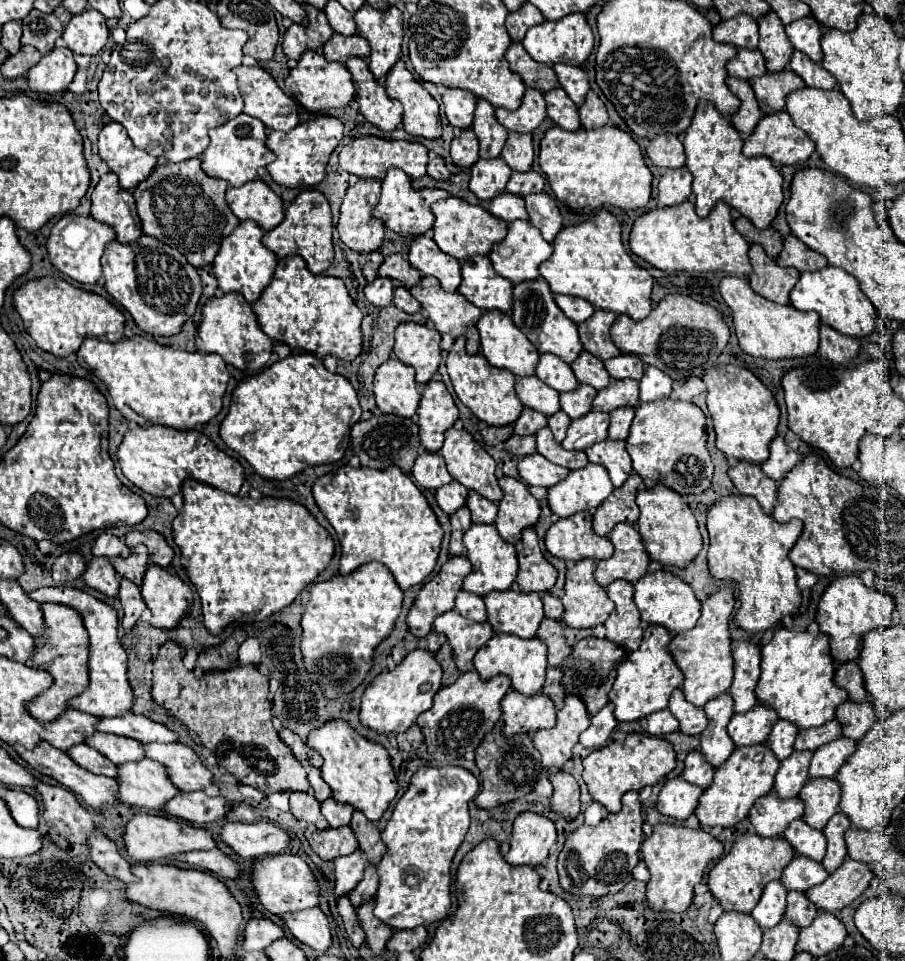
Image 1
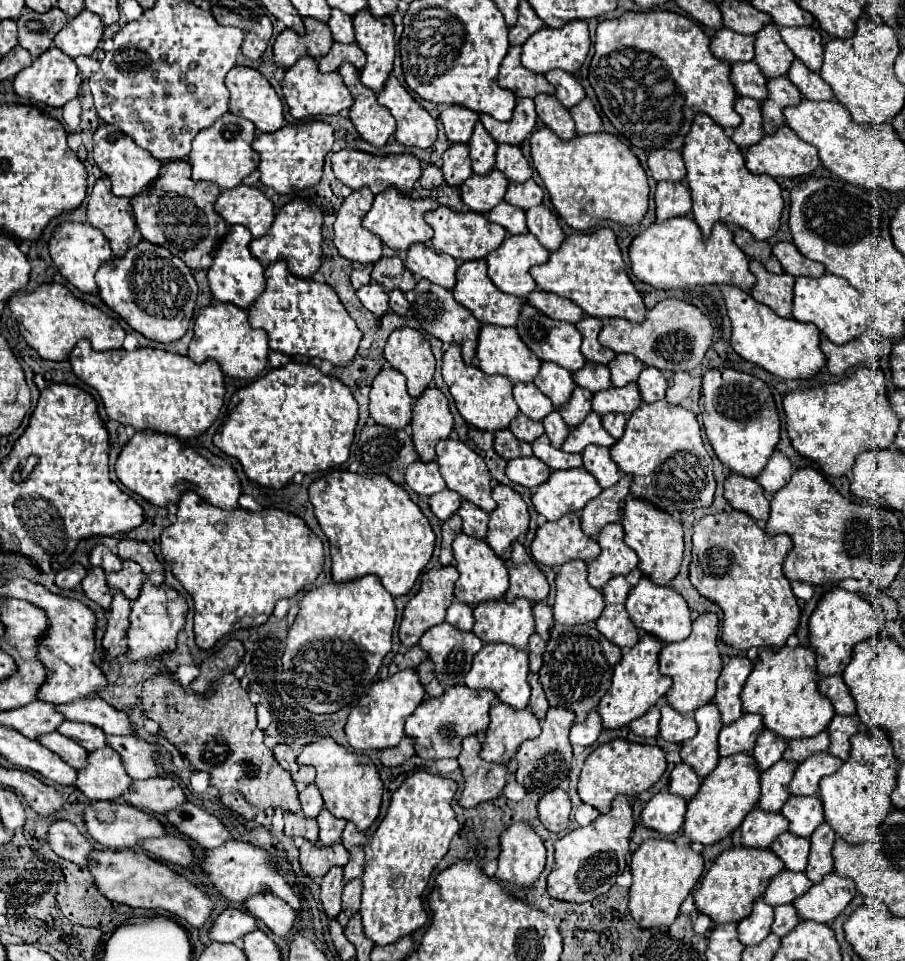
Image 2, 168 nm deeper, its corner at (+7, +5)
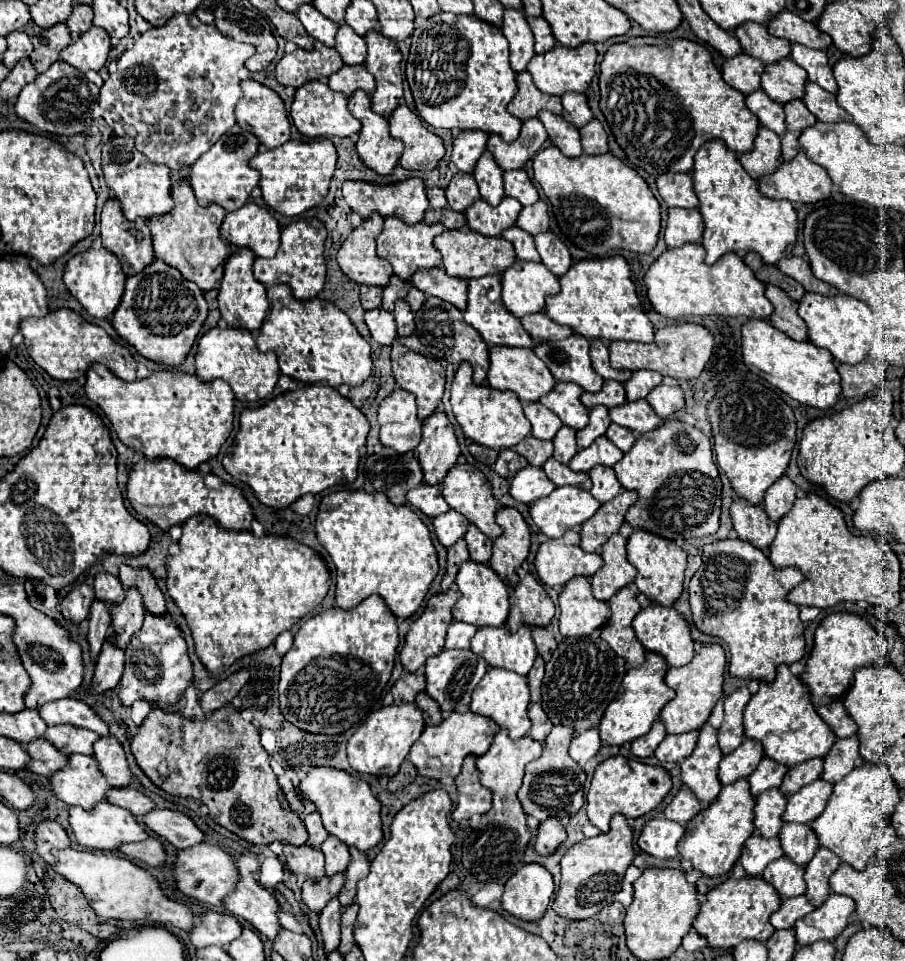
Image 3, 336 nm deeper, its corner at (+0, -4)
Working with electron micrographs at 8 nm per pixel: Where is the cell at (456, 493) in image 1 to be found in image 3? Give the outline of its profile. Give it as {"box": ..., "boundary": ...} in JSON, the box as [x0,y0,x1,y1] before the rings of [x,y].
{"box":[434,508,468,548],"boundary":[[[452,508],[446,514],[440,514],[434,518],[434,532],[446,548],[452,546],[458,538],[462,538],[466,530],[468,530],[468,520]]]}

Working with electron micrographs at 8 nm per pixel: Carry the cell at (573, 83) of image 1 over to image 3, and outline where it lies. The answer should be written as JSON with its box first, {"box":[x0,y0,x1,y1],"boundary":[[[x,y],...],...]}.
{"box":[562,92,594,128],"boundary":[[[564,92],[564,94],[562,94],[562,104],[564,104],[562,116],[564,116],[570,124],[574,124],[574,126],[578,126],[578,128],[582,128],[584,124],[588,124],[588,122],[594,118],[584,94]]]}

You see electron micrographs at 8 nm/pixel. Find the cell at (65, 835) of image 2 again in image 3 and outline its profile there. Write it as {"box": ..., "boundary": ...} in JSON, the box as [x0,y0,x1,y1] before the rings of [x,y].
{"box":[36,820,72,864],"boundary":[[[44,820],[44,822],[40,822],[36,826],[36,852],[48,864],[56,862],[54,850],[64,850],[64,848],[70,848],[70,846],[72,846],[70,836],[58,822]]]}

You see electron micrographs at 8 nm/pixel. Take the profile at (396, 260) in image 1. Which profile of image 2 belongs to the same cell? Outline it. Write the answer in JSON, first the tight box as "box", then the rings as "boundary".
{"box":[371,257,417,293],"boundary":[[[381,257],[371,273],[373,281],[383,285],[387,291],[399,289],[403,293],[407,293],[409,289],[413,289],[417,285],[417,279],[411,271],[405,269],[401,257]]]}

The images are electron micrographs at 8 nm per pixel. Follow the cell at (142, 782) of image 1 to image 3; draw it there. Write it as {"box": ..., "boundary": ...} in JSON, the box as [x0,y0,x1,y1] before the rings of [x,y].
{"box":[50,754,112,810],"boundary":[[[70,754],[70,762],[64,770],[58,770],[54,776],[50,776],[50,784],[54,794],[70,804],[70,806],[82,806],[84,810],[94,810],[96,804],[106,802],[106,794],[112,790],[110,782],[106,780],[104,772],[100,770],[98,762],[94,756],[84,756],[84,754]]]}

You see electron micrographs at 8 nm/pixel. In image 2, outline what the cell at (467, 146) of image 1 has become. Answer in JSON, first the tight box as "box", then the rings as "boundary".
{"box":[441,145,473,187],"boundary":[[[451,145],[443,155],[441,171],[443,171],[445,185],[453,185],[453,187],[463,185],[473,175],[469,147],[467,145]]]}

